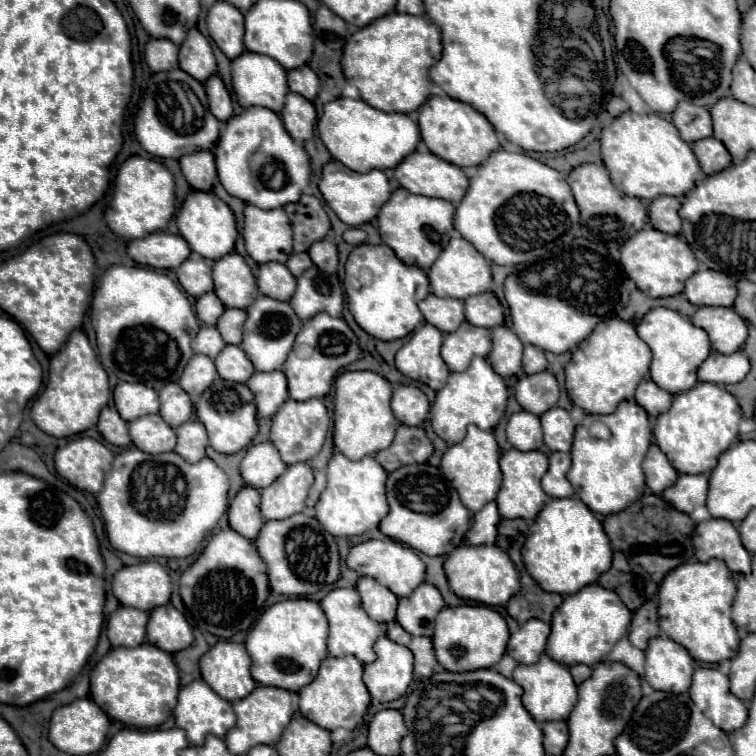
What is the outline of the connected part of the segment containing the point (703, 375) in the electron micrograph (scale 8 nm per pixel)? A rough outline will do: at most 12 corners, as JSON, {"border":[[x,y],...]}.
{"border":[[712,351],[698,379],[716,385],[742,381],[750,371],[744,351]]}

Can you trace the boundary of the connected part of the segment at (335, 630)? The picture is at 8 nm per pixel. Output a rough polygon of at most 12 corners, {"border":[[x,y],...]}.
{"border":[[356,589],[320,601],[330,623],[328,653],[372,663],[382,635]]}

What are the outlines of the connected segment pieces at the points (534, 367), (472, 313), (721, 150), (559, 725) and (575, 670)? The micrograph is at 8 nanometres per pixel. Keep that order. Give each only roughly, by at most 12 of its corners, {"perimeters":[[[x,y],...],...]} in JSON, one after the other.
{"perimeters":[[[524,347],[524,371],[528,375],[546,369],[542,349]],[[494,293],[464,299],[466,321],[476,327],[504,323]],[[706,137],[692,149],[706,175],[718,173],[732,163],[722,141]],[[564,721],[542,725],[544,749],[560,755],[568,743]],[[572,665],[572,673],[576,685],[586,681],[592,675],[588,665]]]}

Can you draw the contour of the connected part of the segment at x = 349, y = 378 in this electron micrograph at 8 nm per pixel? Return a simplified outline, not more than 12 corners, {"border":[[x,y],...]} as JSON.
{"border":[[372,371],[336,383],[334,445],[358,461],[398,429],[392,383]]}

